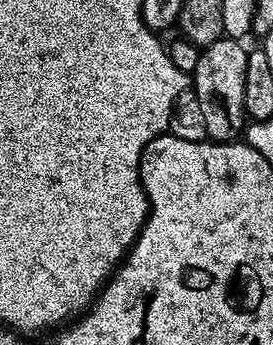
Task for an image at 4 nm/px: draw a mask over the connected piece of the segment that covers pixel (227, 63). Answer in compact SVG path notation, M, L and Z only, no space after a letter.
M223 36L205 47L192 73L192 94L198 97L198 114L202 117L205 137L215 142L232 142L247 125L244 108L244 76L248 51L237 38Z

